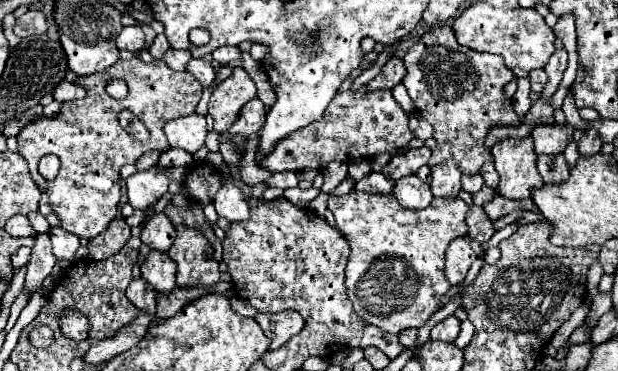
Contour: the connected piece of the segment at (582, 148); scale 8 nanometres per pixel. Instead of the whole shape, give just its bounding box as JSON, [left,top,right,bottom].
[579,128,601,156]

